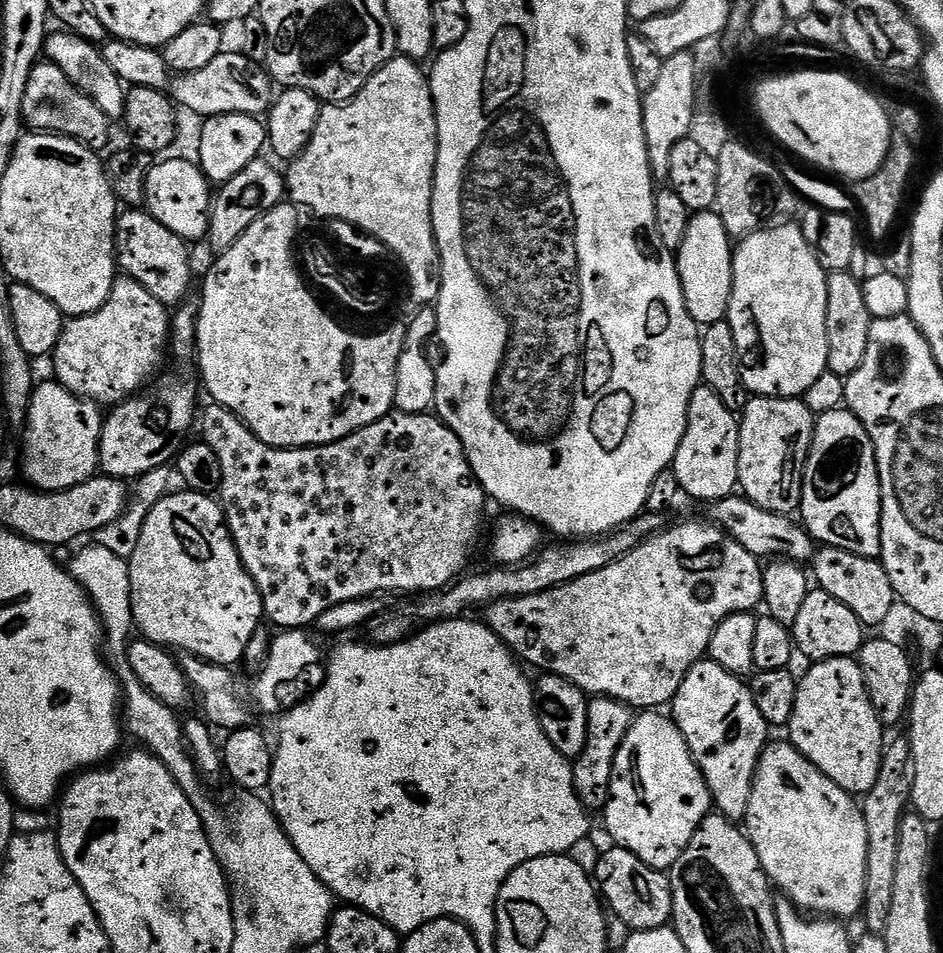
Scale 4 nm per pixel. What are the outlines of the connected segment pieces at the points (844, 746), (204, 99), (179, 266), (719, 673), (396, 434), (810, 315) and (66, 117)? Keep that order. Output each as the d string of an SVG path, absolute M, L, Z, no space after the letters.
M843 656L842 658L834 658L833 660L821 660L811 665L812 669L803 677L799 677L796 685L796 697L794 698L794 714L790 718L790 722L786 726L786 732L789 732L790 743L795 746L796 749L802 755L804 755L808 761L812 763L822 774L826 774L826 778L830 778L836 783L838 787L847 792L853 794L865 794L871 787L874 786L874 782L878 779L879 767L882 766L882 758L886 745L886 737L884 738L884 732L886 732L885 725L881 724L878 714L874 710L874 706L870 702L868 697L868 691L866 690L866 682L862 678L862 670L859 663L855 659Z
M225 50L210 62L210 66L202 66L202 70L185 72L175 77L170 95L181 109L193 112L199 118L209 116L225 116L226 114L246 114L263 117L272 107L274 99L274 81L261 65L246 58L239 50Z
M124 210L116 222L116 262L119 271L134 282L146 286L158 302L165 306L185 303L192 288L192 260L188 257L189 245L174 234L162 222L158 222L147 210Z
M712 659L699 660L686 674L682 686L678 686L670 715L682 738L686 738L719 815L733 822L743 821L750 806L756 767L770 740L770 725L762 718L758 706L754 706L751 687Z
M209 403L209 408L202 412L202 424L204 420L204 436L203 443L209 444L210 447L216 449L218 454L218 462L222 462L222 486L218 493L218 503L224 509L224 518L228 522L228 532L232 536L232 541L236 544L236 549L240 555L240 560L244 563L244 568L252 575L254 582L258 586L258 590L264 599L264 614L267 623L277 624L280 630L300 630L313 625L326 610L344 602L350 602L356 599L377 597L387 594L386 592L416 592L412 594L432 594L449 587L460 575L460 570L467 566L468 559L472 556L472 543L476 540L476 535L480 532L480 519L484 516L484 500L486 501L486 493L482 485L480 485L475 476L472 475L472 467L468 465L468 459L464 453L464 447L458 437L448 429L447 424L443 420L432 414L406 414L399 410L393 410L387 416L383 416L378 422L374 422L370 426L366 426L362 430L358 430L354 434L350 434L346 438L342 438L333 444L315 444L312 448L271 448L266 442L262 442L245 426L245 424L237 418L233 412L226 410L218 403Z
M785 222L783 224L773 224L770 228L759 228L757 232L751 232L750 235L743 237L735 245L732 254L732 297L730 298L730 306L728 307L727 322L730 330L734 330L734 346L738 346L738 358L742 365L740 373L742 374L742 382L748 387L752 396L781 396L787 400L803 397L806 390L810 390L810 386L814 386L814 382L818 382L818 378L822 378L822 374L828 371L828 343L826 342L826 294L828 293L828 273L824 271L824 267L818 262L818 258L814 254L814 250L810 246L810 242L806 242L803 227L796 222Z
M47 62L37 63L36 69L32 71L30 82L26 86L24 122L29 129L37 133L68 136L97 154L103 153L102 150L107 146L113 128L105 112L72 84L70 78L66 78L66 74L58 70L58 66Z

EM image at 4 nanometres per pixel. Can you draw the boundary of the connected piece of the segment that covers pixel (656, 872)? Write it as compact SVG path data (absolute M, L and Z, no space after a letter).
M609 847L609 852L600 856L594 870L594 880L598 885L603 903L628 927L628 930L641 932L663 928L672 918L672 881L661 869L646 866L625 848Z

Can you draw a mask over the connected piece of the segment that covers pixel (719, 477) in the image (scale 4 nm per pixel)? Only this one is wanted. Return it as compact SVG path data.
M707 386L694 390L688 407L688 425L682 442L672 459L671 470L678 474L680 491L685 497L715 502L725 500L737 491L738 450L740 449L740 421L737 413L730 411L726 402Z

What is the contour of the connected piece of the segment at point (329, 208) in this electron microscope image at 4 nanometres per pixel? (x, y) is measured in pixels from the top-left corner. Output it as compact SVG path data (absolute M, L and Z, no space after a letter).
M400 54L395 58L383 64L375 74L368 79L366 86L362 86L362 90L347 104L324 104L320 110L318 118L318 126L314 126L314 134L310 138L310 142L306 146L306 150L301 156L291 161L286 168L286 192L291 201L298 205L301 209L314 212L320 216L318 218L342 220L348 224L355 225L362 232L368 233L369 236L381 240L385 246L397 253L404 268L408 272L408 279L411 287L420 296L431 297L433 294L439 293L440 281L438 273L440 271L440 251L436 248L436 235L432 229L432 183L436 177L436 151L440 145L440 139L436 133L436 107L432 101L432 85L429 77L426 75L419 63L415 60L409 60L407 56Z

